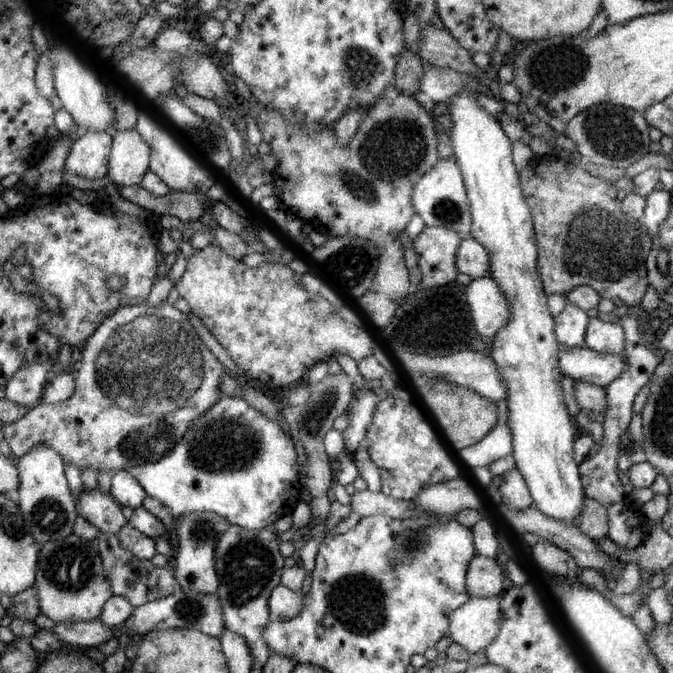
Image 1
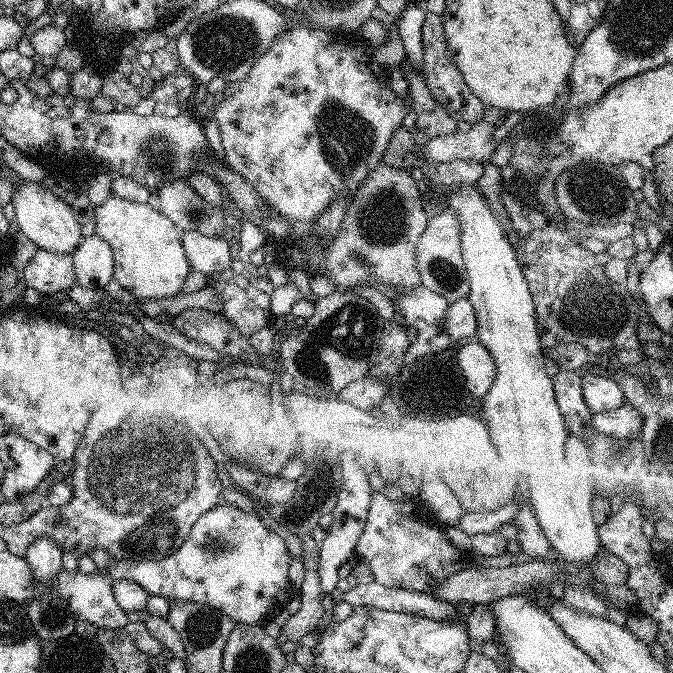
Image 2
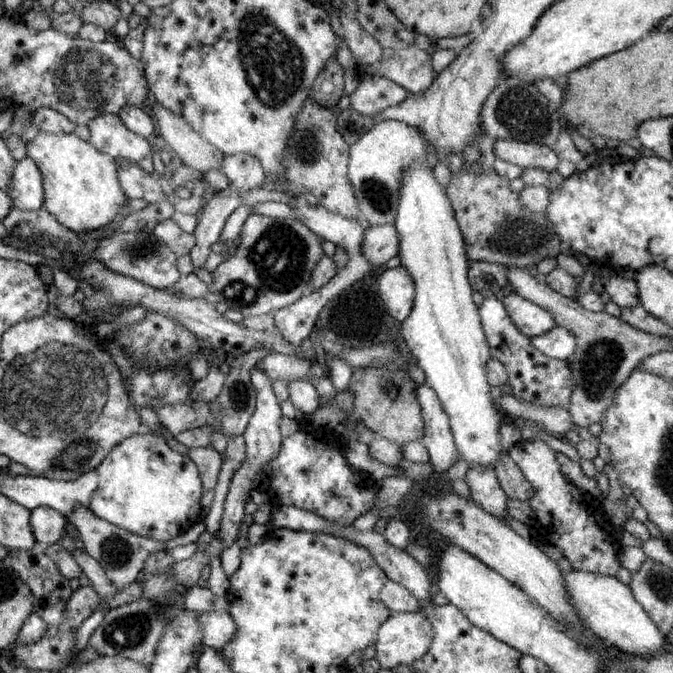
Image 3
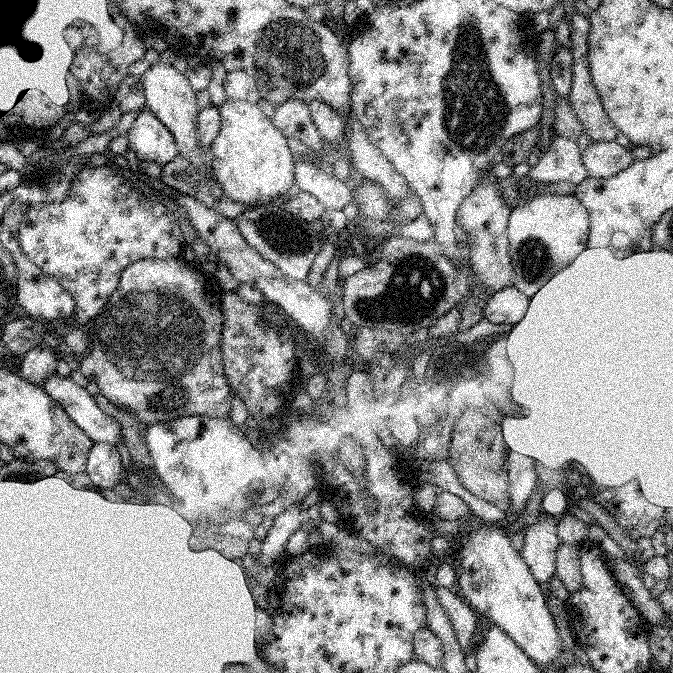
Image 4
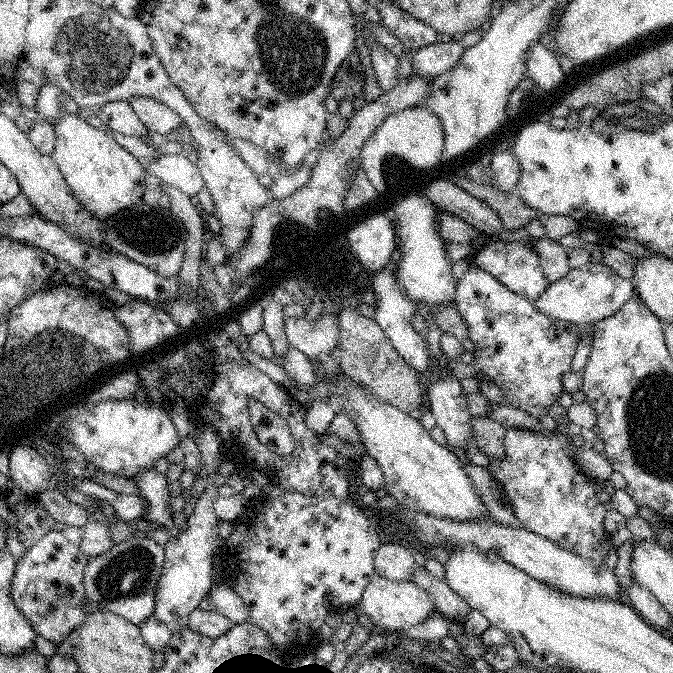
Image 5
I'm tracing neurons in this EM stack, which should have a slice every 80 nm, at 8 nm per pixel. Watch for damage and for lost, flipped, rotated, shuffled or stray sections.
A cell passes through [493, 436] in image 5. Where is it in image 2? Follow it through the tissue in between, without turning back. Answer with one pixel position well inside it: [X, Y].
[608, 569]

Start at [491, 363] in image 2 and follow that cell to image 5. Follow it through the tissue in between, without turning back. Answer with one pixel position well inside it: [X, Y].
[373, 240]

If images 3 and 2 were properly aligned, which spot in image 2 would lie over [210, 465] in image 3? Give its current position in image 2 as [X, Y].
[296, 543]

